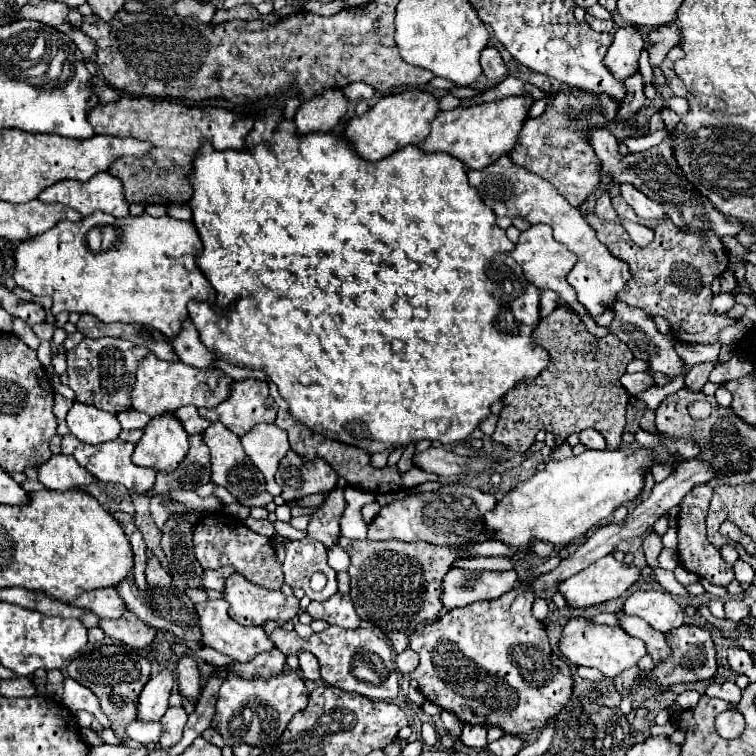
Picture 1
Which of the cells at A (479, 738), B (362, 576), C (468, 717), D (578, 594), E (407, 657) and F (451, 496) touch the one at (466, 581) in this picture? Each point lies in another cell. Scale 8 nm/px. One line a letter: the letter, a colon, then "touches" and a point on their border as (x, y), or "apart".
A: apart
B: touches (441, 589)
C: touches (481, 599)
D: apart
E: apart
F: apart

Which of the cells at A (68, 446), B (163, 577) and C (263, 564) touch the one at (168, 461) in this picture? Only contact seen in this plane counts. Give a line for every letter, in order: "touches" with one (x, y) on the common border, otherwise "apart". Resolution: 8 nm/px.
A: touches (138, 465)
B: apart
C: apart

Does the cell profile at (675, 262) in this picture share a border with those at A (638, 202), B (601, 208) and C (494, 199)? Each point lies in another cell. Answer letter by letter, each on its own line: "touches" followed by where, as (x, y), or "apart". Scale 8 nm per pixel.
A: touches (636, 213)
B: touches (606, 220)
C: touches (610, 253)

